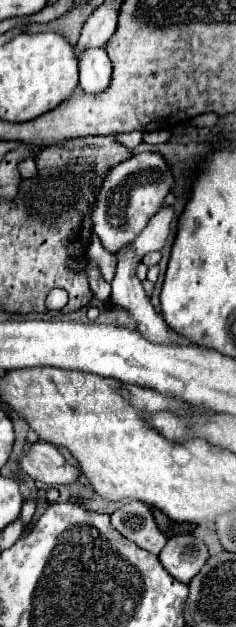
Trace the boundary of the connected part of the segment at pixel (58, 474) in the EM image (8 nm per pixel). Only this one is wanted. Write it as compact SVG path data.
M38 441L34 445L26 445L26 451L20 459L20 467L34 479L52 487L60 485L72 485L80 481L82 471L78 467L72 467L66 463L62 453L44 441Z

